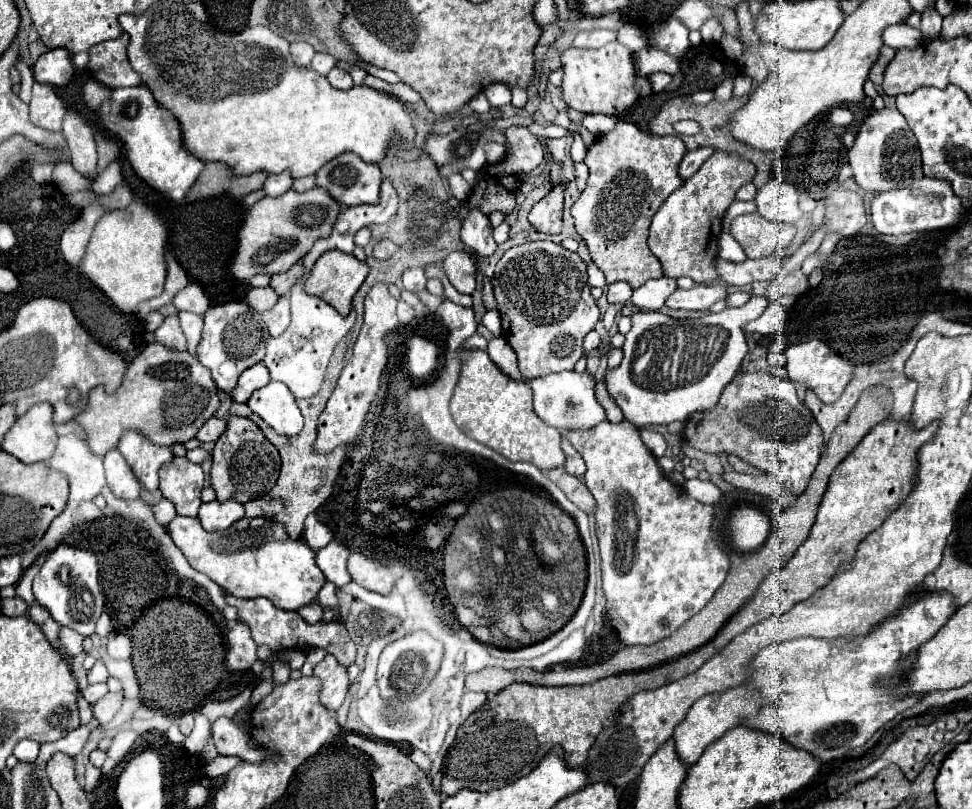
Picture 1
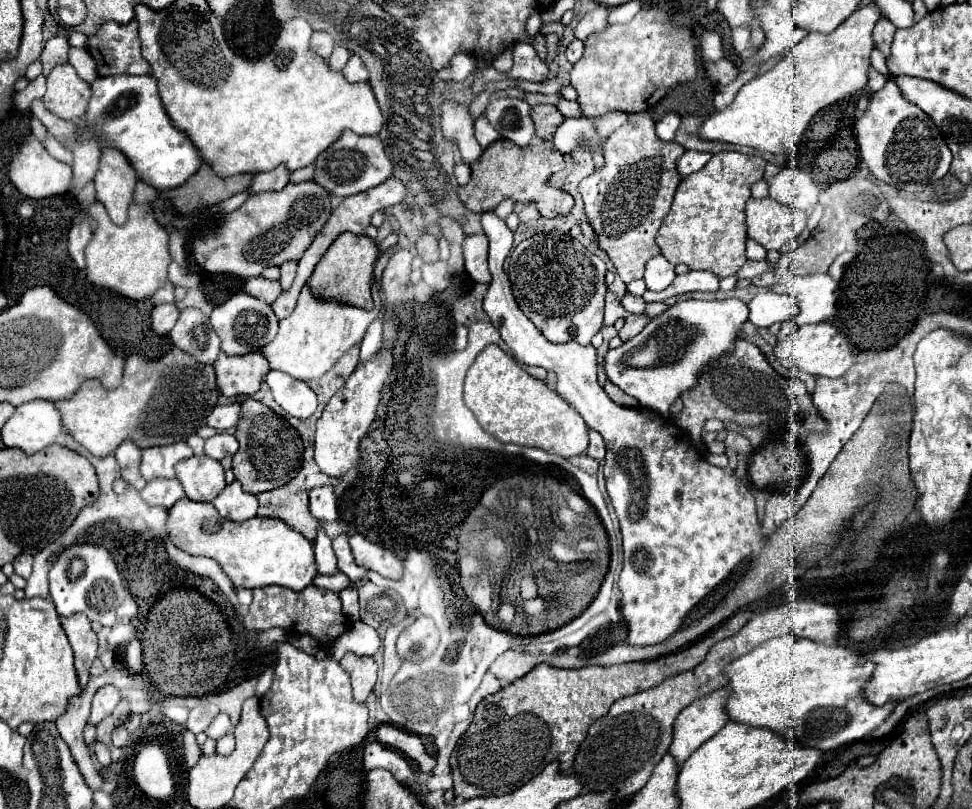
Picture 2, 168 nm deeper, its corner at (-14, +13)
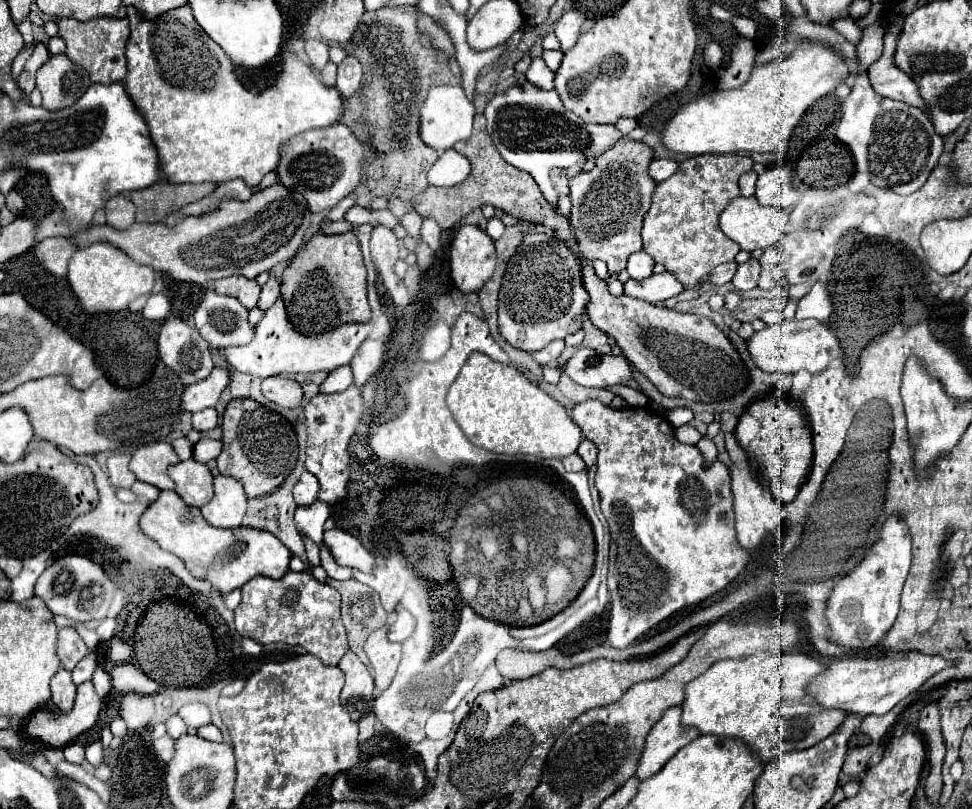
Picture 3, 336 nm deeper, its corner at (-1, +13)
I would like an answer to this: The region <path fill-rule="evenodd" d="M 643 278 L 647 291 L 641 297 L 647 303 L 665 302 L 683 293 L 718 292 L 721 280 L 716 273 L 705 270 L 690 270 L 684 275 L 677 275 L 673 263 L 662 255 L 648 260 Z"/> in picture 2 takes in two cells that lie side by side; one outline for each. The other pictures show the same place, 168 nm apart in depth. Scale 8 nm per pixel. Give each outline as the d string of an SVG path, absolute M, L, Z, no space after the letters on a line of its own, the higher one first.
M658 255L648 260L645 266L644 281L647 290L663 291L676 277L675 266L666 257Z
M690 270L684 275L676 275L672 284L665 287L663 291L647 290L641 297L644 297L644 301L651 302L665 302L670 297L676 297L676 295L683 295L694 292L718 292L718 283L721 279L716 276L716 273L705 270Z

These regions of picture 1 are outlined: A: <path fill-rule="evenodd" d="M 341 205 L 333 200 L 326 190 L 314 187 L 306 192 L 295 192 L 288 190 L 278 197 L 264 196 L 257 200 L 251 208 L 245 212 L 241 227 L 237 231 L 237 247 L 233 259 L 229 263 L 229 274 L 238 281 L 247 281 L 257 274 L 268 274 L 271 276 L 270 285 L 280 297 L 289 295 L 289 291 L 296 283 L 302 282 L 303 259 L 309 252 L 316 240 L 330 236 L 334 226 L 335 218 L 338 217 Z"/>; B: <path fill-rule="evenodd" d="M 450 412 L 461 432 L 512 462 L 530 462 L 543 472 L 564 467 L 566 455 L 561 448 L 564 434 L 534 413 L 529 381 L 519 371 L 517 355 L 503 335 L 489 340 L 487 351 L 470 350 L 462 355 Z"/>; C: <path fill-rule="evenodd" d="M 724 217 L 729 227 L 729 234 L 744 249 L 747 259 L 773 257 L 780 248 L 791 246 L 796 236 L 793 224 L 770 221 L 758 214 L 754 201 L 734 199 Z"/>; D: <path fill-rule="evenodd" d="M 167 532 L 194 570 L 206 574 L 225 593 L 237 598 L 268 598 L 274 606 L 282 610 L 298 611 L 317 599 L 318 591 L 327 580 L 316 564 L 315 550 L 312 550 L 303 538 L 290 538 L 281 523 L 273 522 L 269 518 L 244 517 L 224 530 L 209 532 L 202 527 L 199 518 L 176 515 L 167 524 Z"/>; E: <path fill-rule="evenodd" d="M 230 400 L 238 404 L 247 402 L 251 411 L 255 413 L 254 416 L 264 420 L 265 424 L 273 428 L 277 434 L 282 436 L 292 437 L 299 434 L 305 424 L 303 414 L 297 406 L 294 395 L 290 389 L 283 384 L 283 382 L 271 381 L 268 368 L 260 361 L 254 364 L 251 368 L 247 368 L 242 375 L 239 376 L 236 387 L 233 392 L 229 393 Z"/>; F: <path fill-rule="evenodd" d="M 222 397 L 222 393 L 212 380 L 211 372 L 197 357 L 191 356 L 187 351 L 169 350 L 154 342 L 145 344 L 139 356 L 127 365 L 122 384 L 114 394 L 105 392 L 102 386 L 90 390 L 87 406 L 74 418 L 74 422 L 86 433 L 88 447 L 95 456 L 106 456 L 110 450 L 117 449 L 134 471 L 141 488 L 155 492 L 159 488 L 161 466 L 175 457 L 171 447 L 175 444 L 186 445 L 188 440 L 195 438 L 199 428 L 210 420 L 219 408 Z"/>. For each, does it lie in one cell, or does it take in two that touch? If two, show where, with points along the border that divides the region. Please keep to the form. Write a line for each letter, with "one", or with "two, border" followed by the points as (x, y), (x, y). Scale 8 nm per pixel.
A: two, border (300, 261), (296, 261), (289, 268), (275, 273), (271, 277)
B: two, border (487, 351), (491, 361), (505, 375), (528, 383)
C: two, border (757, 211), (740, 214), (731, 222)
D: one
E: two, border (270, 381), (256, 389), (247, 401)
F: two, border (170, 447), (157, 445), (140, 432), (128, 429), (122, 434), (117, 448)

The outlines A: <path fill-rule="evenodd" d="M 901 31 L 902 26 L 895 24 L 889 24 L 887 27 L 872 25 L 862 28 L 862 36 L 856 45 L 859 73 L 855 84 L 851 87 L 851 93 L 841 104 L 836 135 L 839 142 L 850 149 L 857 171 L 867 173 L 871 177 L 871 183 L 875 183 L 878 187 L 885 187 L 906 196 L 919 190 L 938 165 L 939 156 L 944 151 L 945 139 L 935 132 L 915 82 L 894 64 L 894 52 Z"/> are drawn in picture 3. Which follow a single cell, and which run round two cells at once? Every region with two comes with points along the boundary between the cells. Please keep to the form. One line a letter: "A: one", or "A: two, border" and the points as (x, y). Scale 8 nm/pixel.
A: two, border (885, 27), (881, 53), (867, 71), (870, 86), (878, 94), (904, 100), (925, 112)

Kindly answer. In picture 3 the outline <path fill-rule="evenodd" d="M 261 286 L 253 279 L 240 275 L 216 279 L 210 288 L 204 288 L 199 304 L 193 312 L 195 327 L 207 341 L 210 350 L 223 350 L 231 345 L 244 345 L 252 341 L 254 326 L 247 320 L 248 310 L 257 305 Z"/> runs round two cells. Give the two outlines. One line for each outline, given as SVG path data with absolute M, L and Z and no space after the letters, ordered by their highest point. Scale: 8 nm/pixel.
M240 275L216 279L211 288L219 295L237 299L240 306L247 310L256 307L261 291L261 286L257 284L257 281Z
M211 287L204 288L193 312L195 327L207 341L210 350L223 350L231 345L252 341L254 326L247 320L248 310L237 299L219 295Z

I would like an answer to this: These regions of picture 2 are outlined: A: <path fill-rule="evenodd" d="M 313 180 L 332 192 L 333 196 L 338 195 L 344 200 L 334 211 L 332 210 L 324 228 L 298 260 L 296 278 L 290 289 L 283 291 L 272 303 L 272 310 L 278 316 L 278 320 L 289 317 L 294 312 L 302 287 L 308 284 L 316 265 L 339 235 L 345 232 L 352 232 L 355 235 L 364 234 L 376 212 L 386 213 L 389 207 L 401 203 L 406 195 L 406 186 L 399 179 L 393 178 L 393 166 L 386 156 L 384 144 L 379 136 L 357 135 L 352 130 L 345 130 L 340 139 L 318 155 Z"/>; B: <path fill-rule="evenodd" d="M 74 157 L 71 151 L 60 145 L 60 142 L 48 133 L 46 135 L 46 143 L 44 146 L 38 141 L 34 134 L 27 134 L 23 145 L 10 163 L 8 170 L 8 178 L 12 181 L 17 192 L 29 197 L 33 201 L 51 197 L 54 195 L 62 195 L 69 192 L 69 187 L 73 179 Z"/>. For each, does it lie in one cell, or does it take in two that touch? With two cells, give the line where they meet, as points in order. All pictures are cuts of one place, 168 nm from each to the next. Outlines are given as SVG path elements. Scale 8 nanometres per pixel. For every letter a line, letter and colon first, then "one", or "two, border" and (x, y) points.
A: two, border (392, 178), (388, 178), (380, 184), (350, 194), (344, 198)
B: two, border (44, 146), (51, 156), (71, 167)

